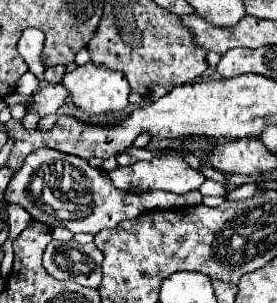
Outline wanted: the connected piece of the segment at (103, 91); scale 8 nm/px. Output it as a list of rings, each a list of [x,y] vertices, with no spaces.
[[[85,64],[85,66],[77,66],[75,70],[67,72],[63,78],[63,86],[69,90],[69,96],[73,100],[73,104],[91,114],[91,116],[101,116],[101,114],[121,114],[127,108],[127,96],[129,96],[129,84],[125,80],[125,76],[121,72],[103,68],[103,66],[95,66],[95,64]]]

